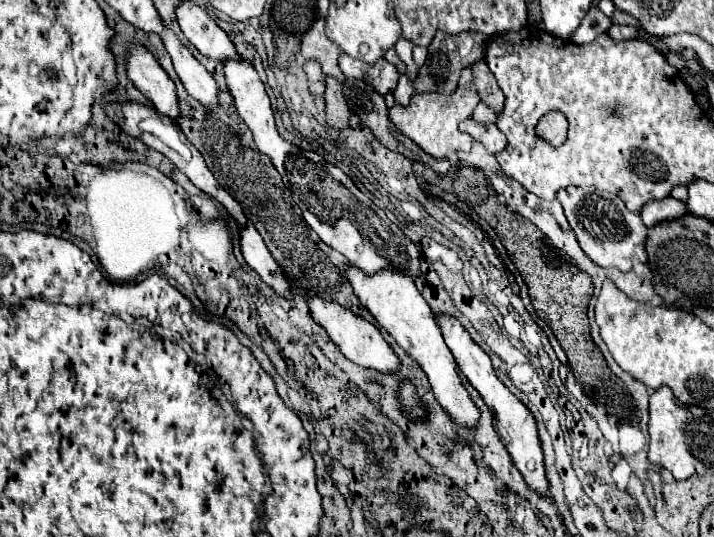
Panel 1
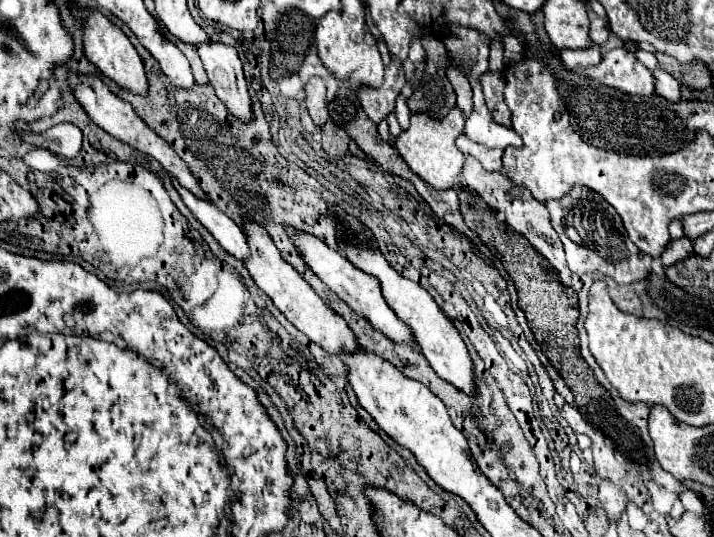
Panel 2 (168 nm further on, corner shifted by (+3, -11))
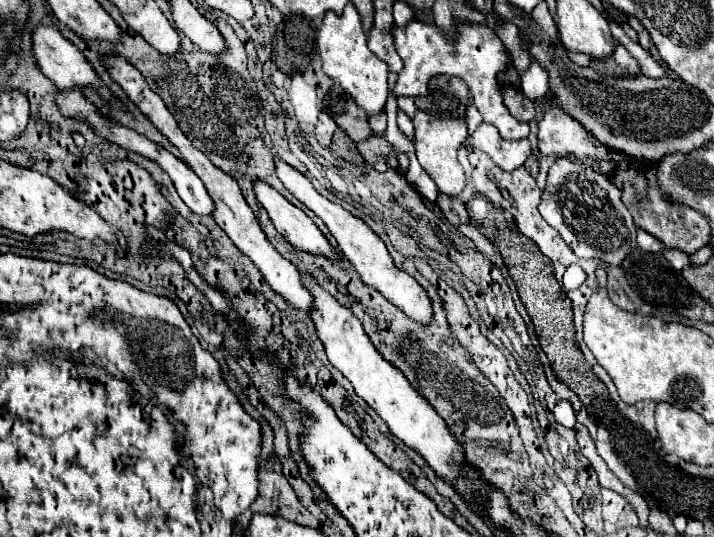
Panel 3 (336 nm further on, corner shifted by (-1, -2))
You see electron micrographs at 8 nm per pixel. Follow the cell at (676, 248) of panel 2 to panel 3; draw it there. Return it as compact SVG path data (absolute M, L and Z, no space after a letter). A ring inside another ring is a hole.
M670 248L670 250L664 250L664 258L668 258L668 262L676 268L676 270L682 270L684 266L690 264L690 256L680 250L680 248Z

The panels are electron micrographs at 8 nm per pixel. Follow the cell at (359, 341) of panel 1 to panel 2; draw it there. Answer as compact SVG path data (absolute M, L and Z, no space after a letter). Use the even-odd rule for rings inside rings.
M242 219L242 233L246 237L246 243L250 247L250 255L244 259L244 265L248 273L252 275L254 283L272 299L272 303L284 313L284 317L298 329L302 331L310 341L318 343L324 351L338 355L340 351L356 351L358 341L352 337L350 327L346 321L334 313L314 291L312 287L300 277L296 269L292 269L276 249L274 241L266 233L266 229L250 219Z

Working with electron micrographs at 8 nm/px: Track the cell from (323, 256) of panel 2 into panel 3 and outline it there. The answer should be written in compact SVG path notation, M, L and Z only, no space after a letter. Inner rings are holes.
M262 180L254 182L254 192L260 206L266 208L276 230L300 252L320 254L332 262L342 262L338 252L332 248L328 238L318 230L318 226L294 204L290 204L280 192Z

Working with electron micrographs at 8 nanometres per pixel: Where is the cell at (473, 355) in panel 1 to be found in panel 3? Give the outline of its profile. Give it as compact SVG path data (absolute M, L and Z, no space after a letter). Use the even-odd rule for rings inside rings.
M274 156L274 162L276 162L276 174L282 180L282 184L292 192L294 198L298 198L306 208L310 208L318 218L324 220L324 224L328 226L328 230L332 232L332 236L338 242L338 248L348 258L352 268L360 274L362 282L376 288L388 302L392 302L396 308L400 308L404 314L408 314L408 318L420 322L420 326L430 326L434 316L432 316L432 300L430 300L428 292L416 282L414 276L400 270L392 262L390 252L386 250L386 244L378 238L378 234L366 222L362 222L354 214L350 214L348 210L344 210L340 204L334 204L328 198L324 198L322 194L318 194L316 188L312 186L312 182L304 174L300 174L292 166L288 166L284 160Z

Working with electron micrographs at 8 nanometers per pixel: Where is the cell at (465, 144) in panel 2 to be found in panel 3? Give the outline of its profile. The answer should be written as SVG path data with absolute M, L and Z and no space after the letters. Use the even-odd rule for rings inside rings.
M480 124L478 130L466 138L460 148L460 160L464 162L464 146L472 150L486 152L502 170L514 170L526 162L530 156L528 140L504 140L492 124Z

